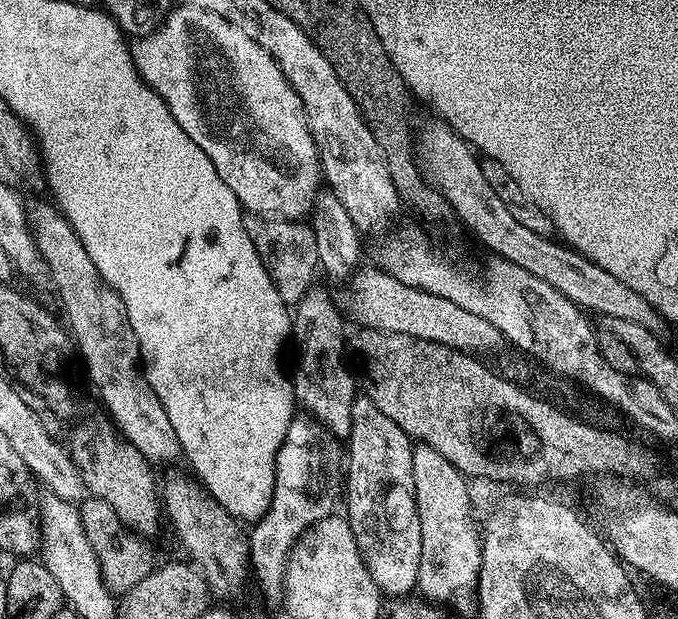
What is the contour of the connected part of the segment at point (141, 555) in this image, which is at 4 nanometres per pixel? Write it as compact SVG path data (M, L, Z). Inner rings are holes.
M88 498L79 505L79 510L86 538L90 538L90 546L94 546L94 554L100 563L106 586L111 592L114 594L128 592L152 573L157 560L151 546L148 545L151 543L127 528L114 510L114 506L110 506L110 502L99 498Z

